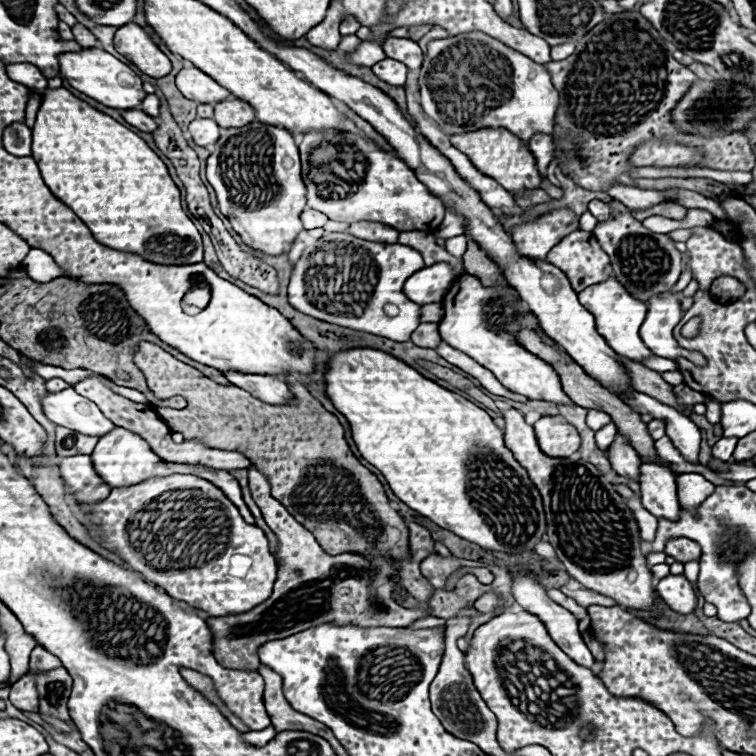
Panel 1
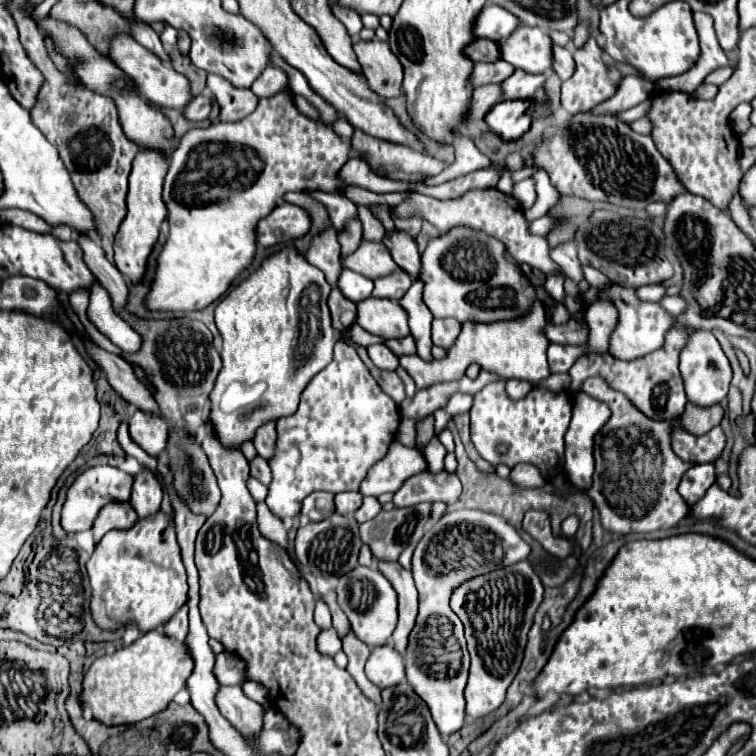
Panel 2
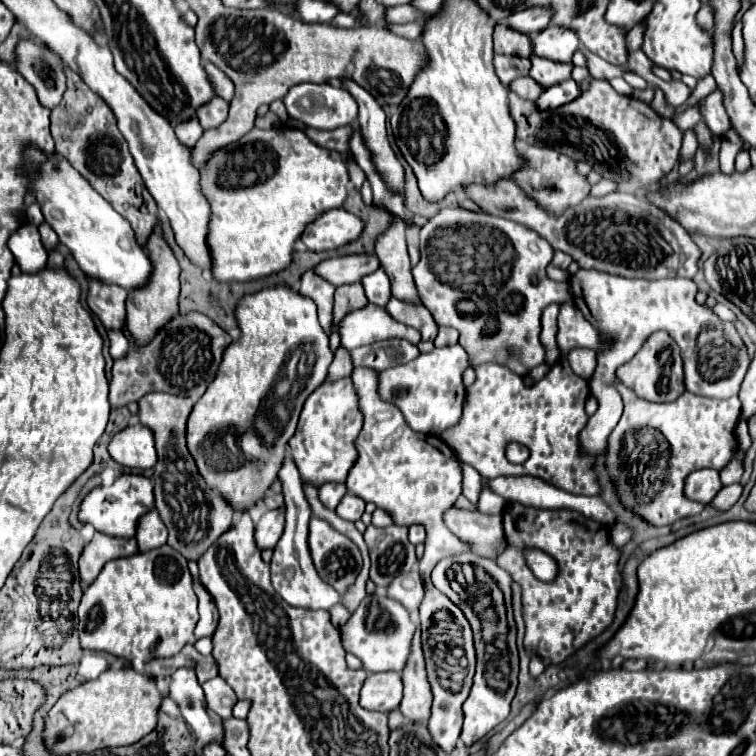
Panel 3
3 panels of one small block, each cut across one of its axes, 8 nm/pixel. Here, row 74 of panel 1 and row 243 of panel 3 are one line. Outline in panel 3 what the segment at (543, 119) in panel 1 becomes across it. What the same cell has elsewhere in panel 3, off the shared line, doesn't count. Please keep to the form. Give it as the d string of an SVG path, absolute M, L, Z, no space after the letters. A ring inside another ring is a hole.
M442 208L420 228L420 262L412 268L412 274L422 304L430 310L436 324L450 326L460 332L460 346L466 350L472 368L496 360L496 364L524 376L544 362L544 348L538 338L542 310L552 302L564 302L570 298L570 284L560 284L546 276L546 266L552 256L554 248L542 240L538 232L518 222L486 212Z

